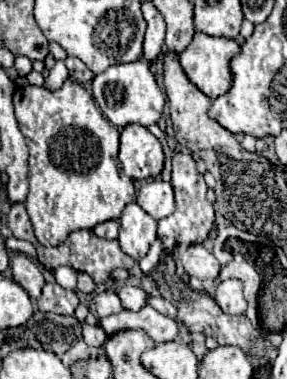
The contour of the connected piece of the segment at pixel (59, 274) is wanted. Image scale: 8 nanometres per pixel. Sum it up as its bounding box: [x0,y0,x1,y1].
[54,266,76,290]

